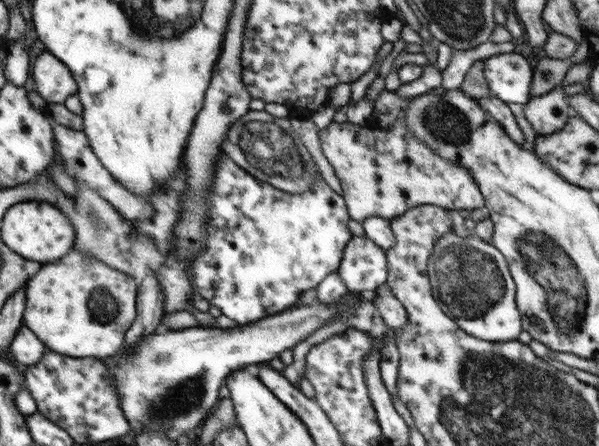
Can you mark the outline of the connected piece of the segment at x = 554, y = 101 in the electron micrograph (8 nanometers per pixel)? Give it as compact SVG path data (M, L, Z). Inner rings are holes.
M562 86L552 89L546 95L530 99L524 108L524 115L537 136L562 130L572 111Z

